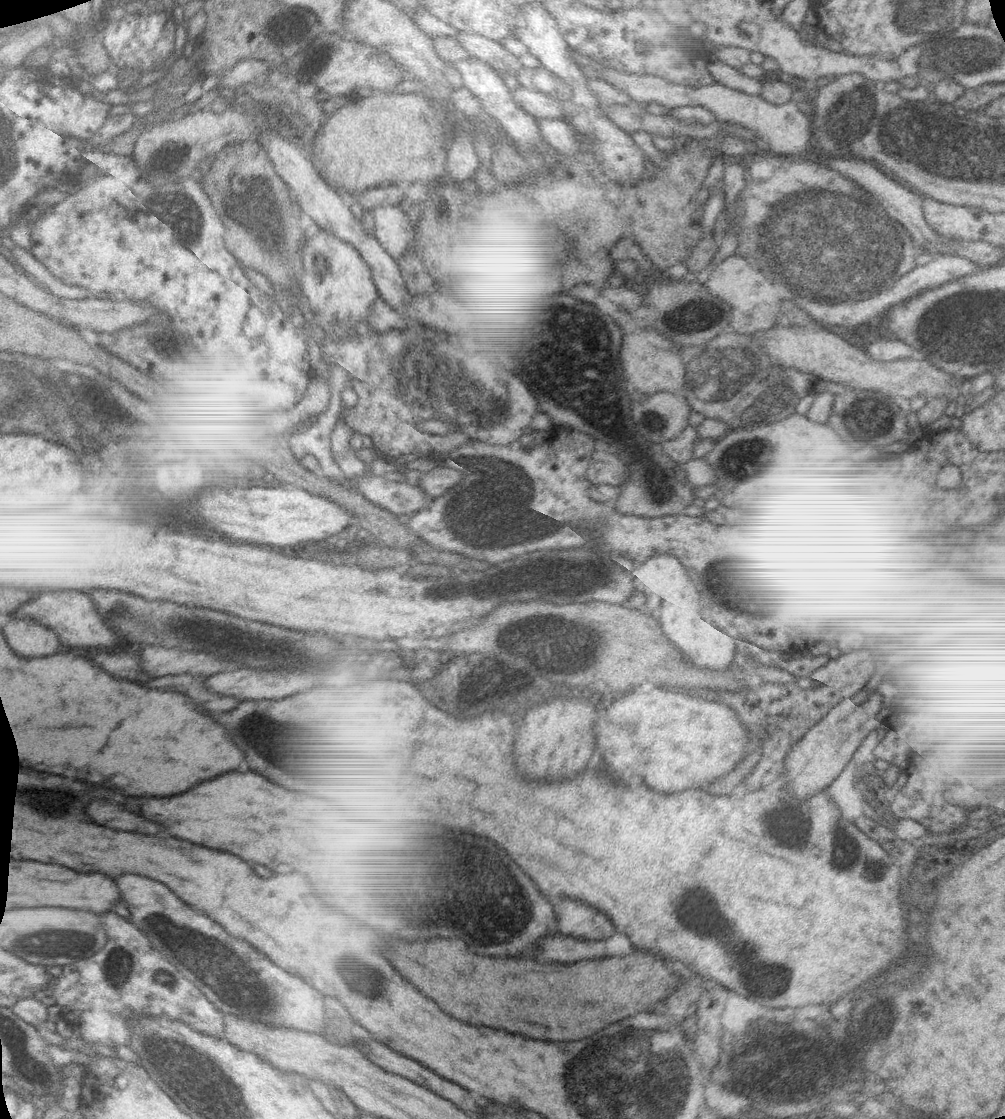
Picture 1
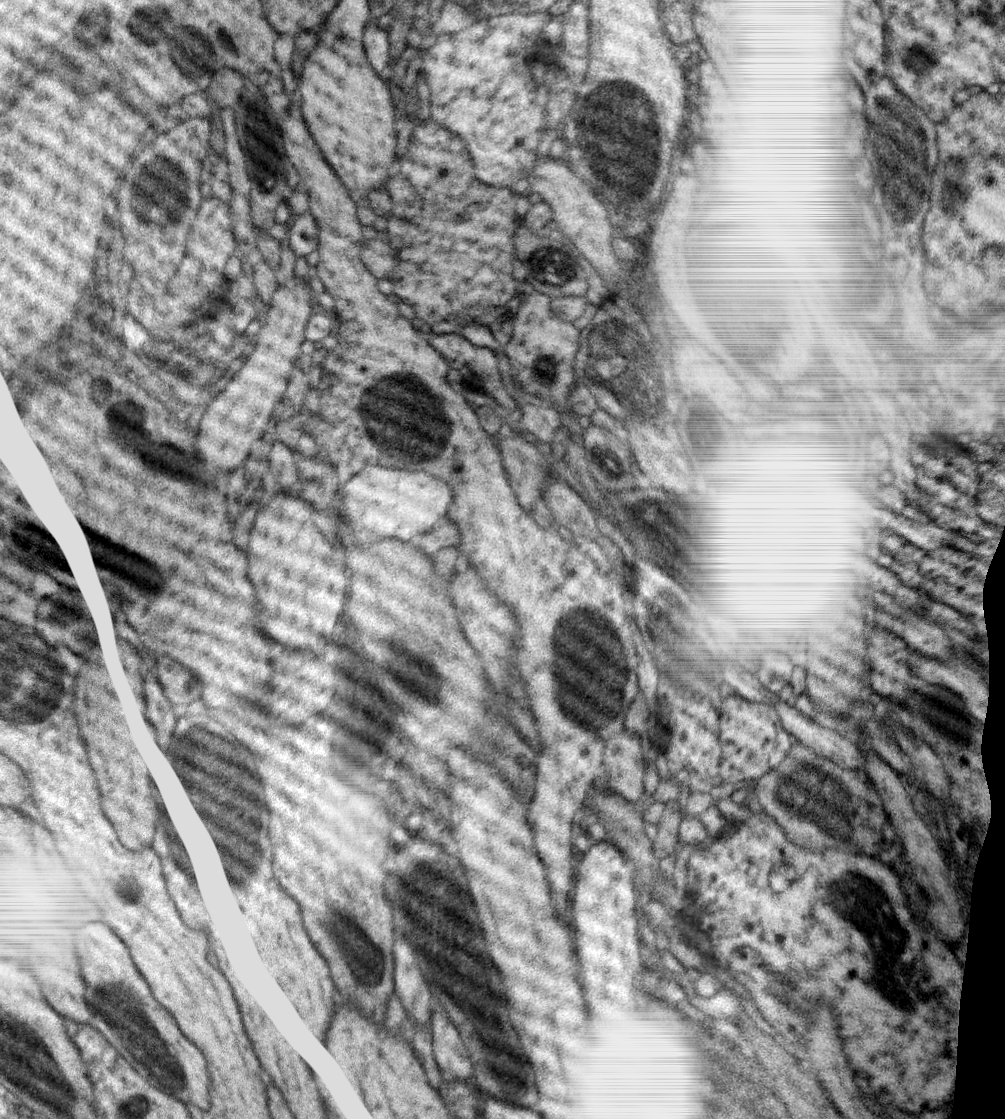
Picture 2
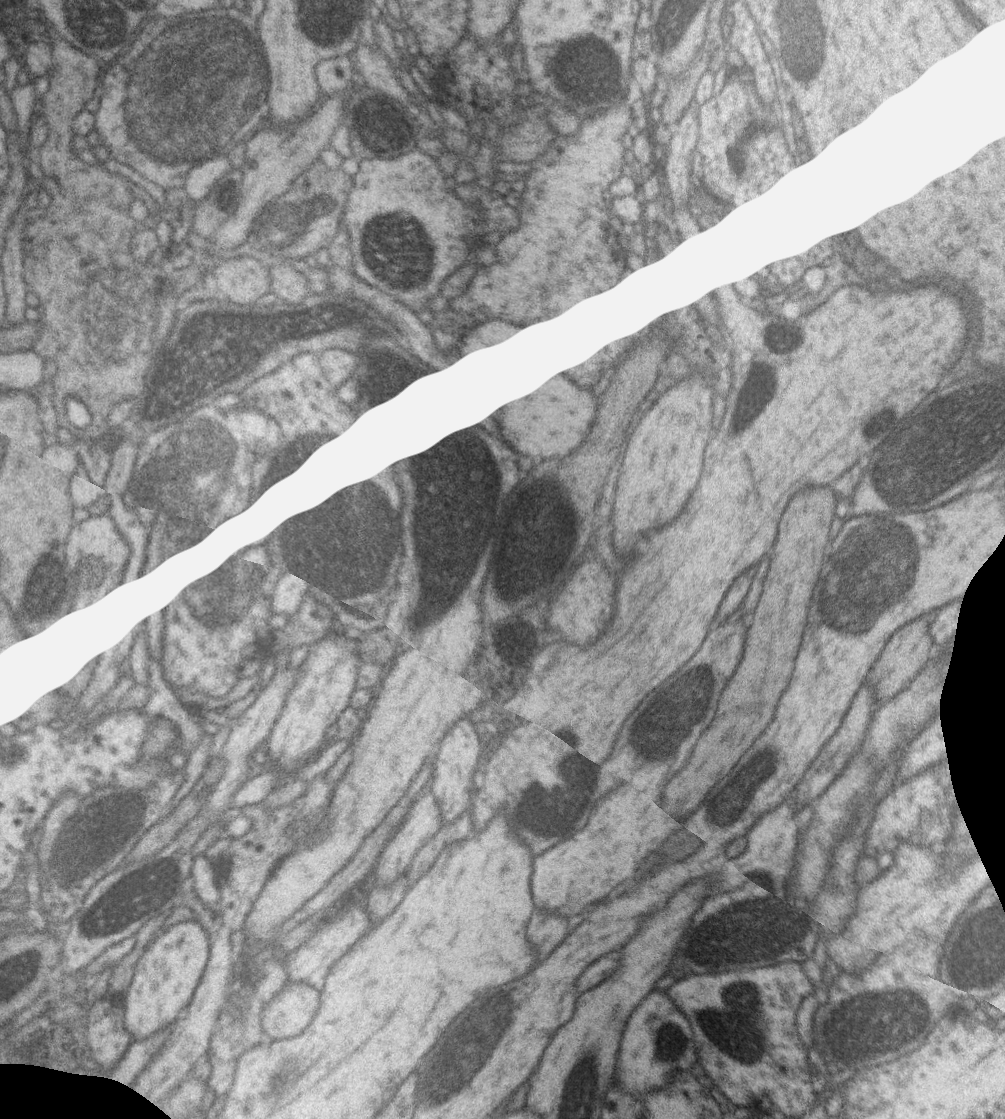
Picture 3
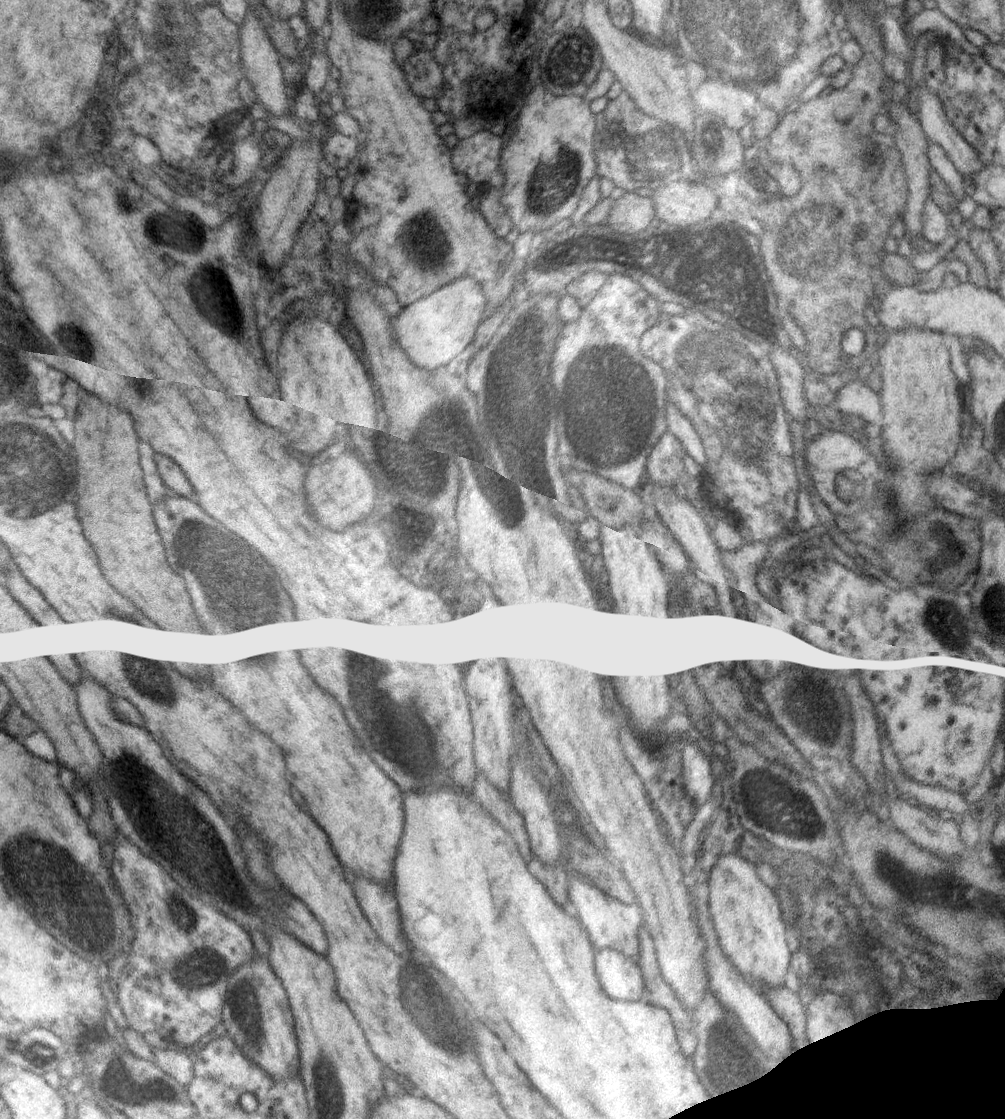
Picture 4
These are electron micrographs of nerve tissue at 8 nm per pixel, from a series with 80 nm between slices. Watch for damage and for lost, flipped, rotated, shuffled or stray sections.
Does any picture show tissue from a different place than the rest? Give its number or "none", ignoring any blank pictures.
none

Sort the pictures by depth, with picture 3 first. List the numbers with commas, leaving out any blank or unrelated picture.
3, 4, 1, 2

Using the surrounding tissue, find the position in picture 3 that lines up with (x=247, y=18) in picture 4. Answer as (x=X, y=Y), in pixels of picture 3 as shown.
(x=697, y=95)

